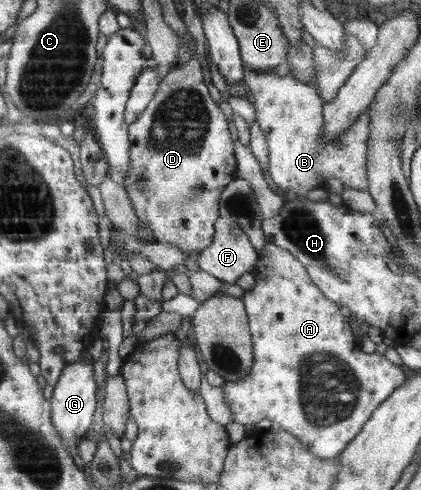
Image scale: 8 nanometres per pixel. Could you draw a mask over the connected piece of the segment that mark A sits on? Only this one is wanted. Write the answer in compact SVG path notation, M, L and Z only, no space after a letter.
M266 242L257 254L257 261L250 271L254 285L241 297L254 360L249 373L240 381L223 382L221 385L223 401L231 411L231 422L258 427L277 423L280 430L297 438L301 447L313 457L337 458L348 441L359 433L374 409L393 393L393 389L403 385L405 375L399 365L392 364L381 354L359 351L347 319L341 316L339 307L311 283L298 259L271 242Z

